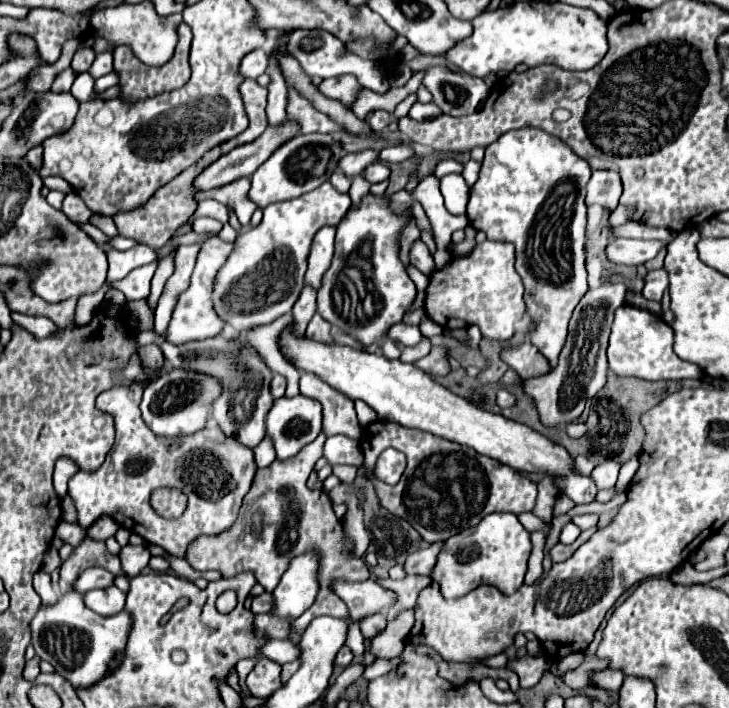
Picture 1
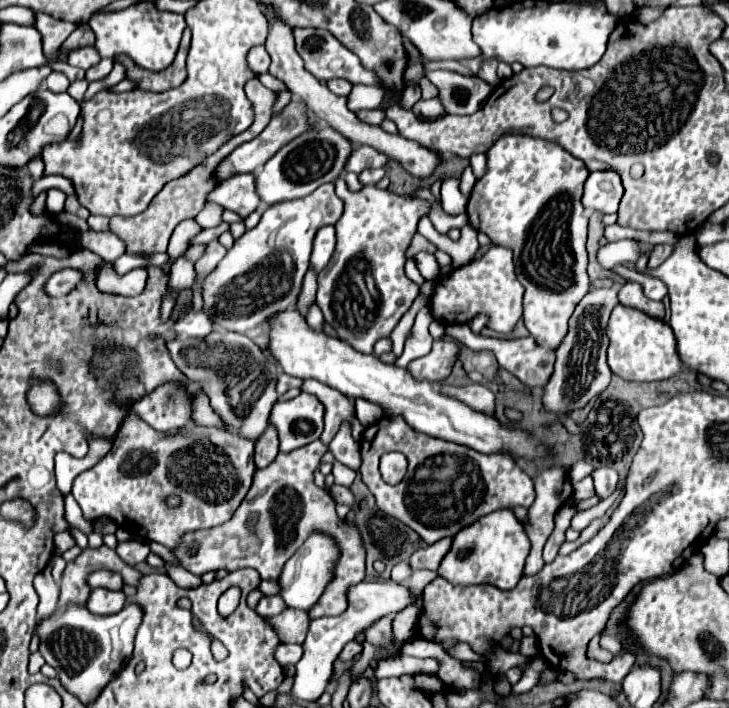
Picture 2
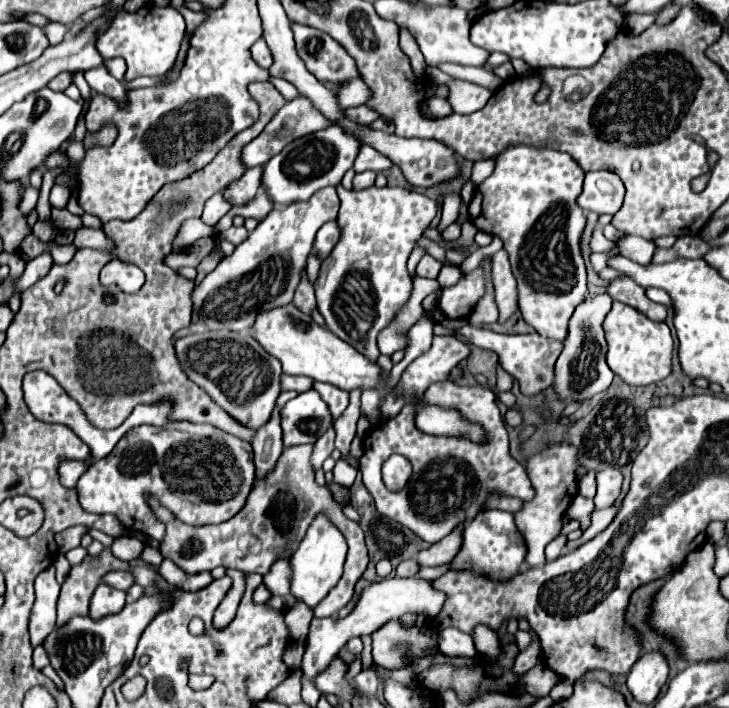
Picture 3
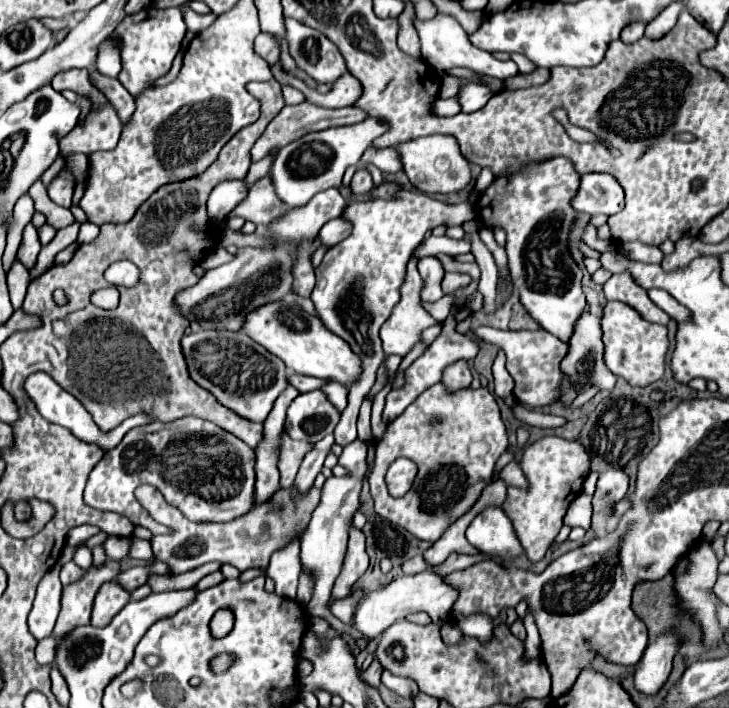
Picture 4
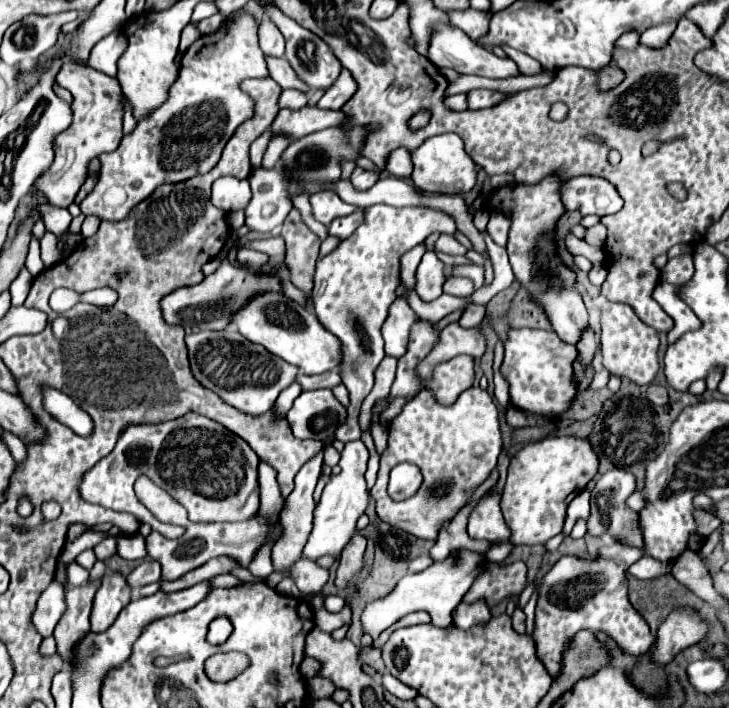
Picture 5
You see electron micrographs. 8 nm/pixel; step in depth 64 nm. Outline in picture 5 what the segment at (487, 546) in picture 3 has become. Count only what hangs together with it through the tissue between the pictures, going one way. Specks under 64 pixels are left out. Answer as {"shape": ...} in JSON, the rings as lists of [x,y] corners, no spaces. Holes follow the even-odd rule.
{"shape":[[[486,492],[474,506],[468,516],[468,534],[470,538],[484,538],[494,544],[500,544],[510,538],[510,530],[500,512],[498,492]]]}

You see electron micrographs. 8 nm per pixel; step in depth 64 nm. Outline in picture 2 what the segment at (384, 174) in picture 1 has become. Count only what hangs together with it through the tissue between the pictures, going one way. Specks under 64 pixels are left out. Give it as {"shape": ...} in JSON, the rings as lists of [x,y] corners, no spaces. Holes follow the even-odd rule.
{"shape":[[[370,168],[370,170],[360,172],[360,174],[358,174],[358,180],[360,180],[360,184],[368,186],[368,184],[376,184],[382,176],[384,176],[384,168],[376,168],[376,170]]]}

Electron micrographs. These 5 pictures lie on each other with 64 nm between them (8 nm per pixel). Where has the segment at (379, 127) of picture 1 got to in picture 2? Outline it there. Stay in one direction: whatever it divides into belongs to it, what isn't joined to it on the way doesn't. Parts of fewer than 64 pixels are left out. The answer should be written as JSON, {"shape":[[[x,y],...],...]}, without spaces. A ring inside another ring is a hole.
{"shape":[[[378,108],[378,110],[358,110],[356,116],[358,116],[362,122],[374,124],[374,126],[378,126],[378,124],[384,120],[384,112],[382,112],[380,108]]]}

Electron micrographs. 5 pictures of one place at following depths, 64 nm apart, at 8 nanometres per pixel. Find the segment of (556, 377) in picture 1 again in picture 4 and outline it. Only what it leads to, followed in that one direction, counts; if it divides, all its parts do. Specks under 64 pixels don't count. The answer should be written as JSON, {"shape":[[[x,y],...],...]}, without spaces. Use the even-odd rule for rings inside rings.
{"shape":[[[586,310],[576,324],[574,336],[570,338],[570,352],[566,360],[562,360],[562,372],[580,388],[600,384],[600,388],[612,390],[616,376],[604,366],[602,354],[604,344],[600,318]]]}

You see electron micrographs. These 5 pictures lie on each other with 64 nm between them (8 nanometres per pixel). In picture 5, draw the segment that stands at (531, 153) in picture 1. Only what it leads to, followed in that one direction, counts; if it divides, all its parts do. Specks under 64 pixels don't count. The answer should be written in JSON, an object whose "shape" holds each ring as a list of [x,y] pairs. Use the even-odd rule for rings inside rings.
{"shape":[[[550,176],[550,180],[544,180],[536,186],[506,186],[494,192],[492,204],[512,218],[506,248],[516,280],[526,290],[530,290],[530,294],[544,306],[554,332],[564,342],[578,344],[582,332],[590,328],[590,322],[582,296],[574,290],[576,274],[560,262],[554,250],[554,226],[556,220],[564,214],[564,206],[560,202],[560,188],[562,182],[558,180],[558,176]]]}

